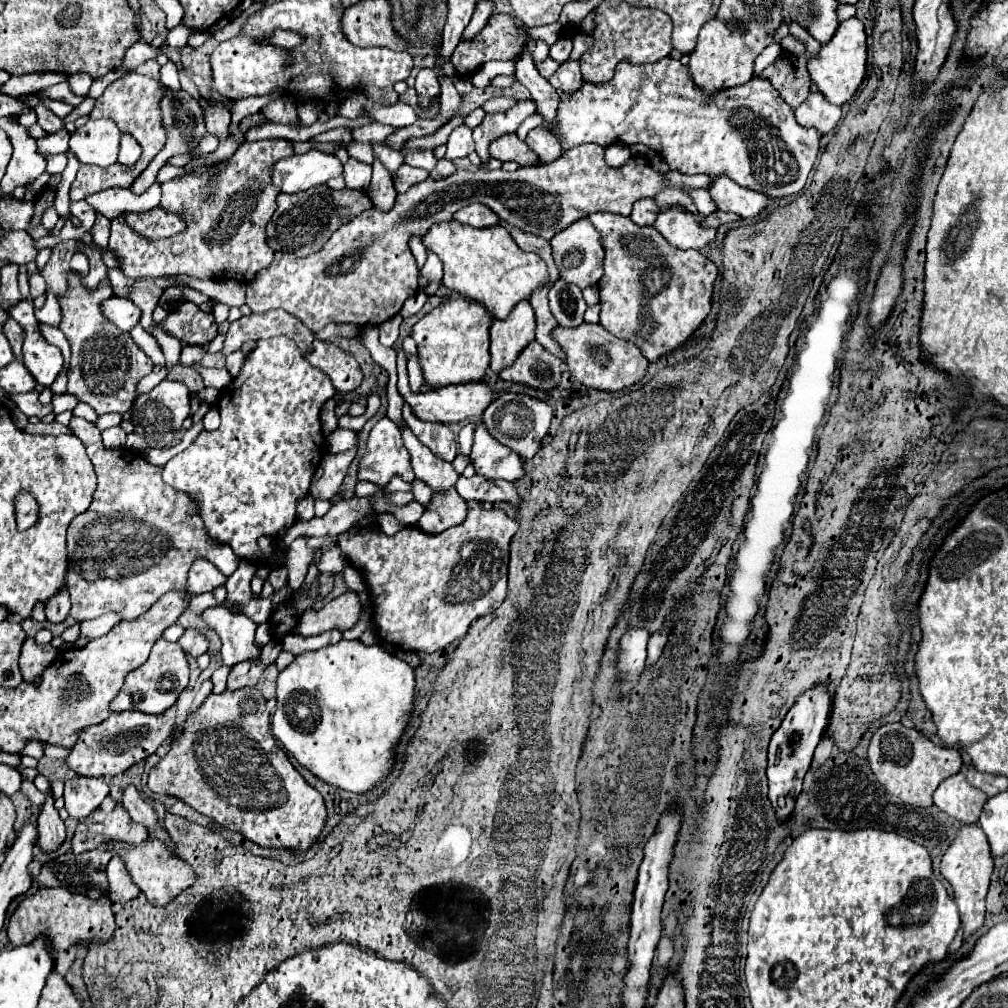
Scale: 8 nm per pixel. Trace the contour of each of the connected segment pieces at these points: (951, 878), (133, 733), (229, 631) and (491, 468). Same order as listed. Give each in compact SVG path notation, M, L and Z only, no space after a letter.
M962 825L956 831L952 845L948 847L948 851L942 857L940 873L954 889L954 899L956 899L956 905L960 909L960 919L962 919L966 937L984 925L984 911L986 911L984 897L988 893L992 867L994 865L992 865L990 845L988 845L988 839L984 837L984 831L978 825Z
M170 707L160 715L146 715L140 711L122 711L110 713L106 721L100 725L92 725L80 733L76 743L70 747L70 755L66 757L66 765L78 775L86 777L114 777L126 771L130 765L146 759L156 753L160 745L170 741L170 731L176 721L176 707Z
M216 605L200 613L202 621L216 631L222 641L222 661L224 665L236 665L246 659L256 659L260 647L254 645L256 623L244 615L236 615L230 609Z
M478 423L478 429L474 433L474 445L470 453L470 461L478 475L484 475L488 479L506 479L516 481L524 477L522 459L510 451L508 447L500 445L484 427Z

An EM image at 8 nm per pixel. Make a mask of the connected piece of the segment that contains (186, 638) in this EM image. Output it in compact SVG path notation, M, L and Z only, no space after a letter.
M186 629L184 635L178 639L178 645L182 647L182 651L190 657L198 657L202 653L208 651L208 641L204 635L200 635L196 629Z

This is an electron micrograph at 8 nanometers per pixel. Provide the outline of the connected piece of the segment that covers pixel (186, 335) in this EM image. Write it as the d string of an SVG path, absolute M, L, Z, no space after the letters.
M190 301L174 307L158 325L184 345L208 345L216 337L214 315L204 313Z

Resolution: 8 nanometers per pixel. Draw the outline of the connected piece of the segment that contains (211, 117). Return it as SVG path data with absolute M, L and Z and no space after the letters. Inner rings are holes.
M218 105L218 107L210 107L210 109L206 109L206 111L204 111L204 121L206 121L206 127L208 127L208 123L212 123L212 125L208 127L208 133L216 135L220 141L228 137L230 111L228 111L226 107ZM214 125L218 125L218 129L214 129Z

